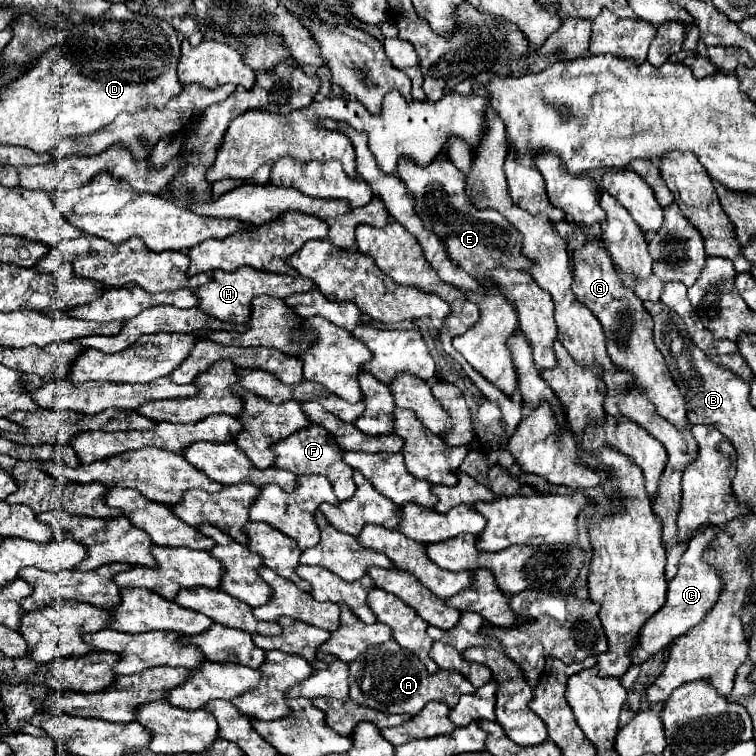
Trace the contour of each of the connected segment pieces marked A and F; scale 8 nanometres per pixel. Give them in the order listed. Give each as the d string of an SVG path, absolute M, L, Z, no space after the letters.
M396 641L380 643L376 647L368 647L360 659L354 659L348 663L348 679L350 679L350 699L376 709L384 713L408 713L416 715L428 701L440 701L448 707L454 707L464 693L474 693L476 689L464 675L458 671L438 671L428 673L422 661L412 655L410 651L404 651Z
M318 425L304 427L304 431L296 431L296 435L288 435L288 439L282 439L280 443L276 443L276 449L272 449L272 451L276 451L274 467L288 469L294 475L312 475L312 473L326 475L334 487L338 501L346 501L354 495L356 485L352 481L352 469L342 459L344 451L322 427L318 427Z

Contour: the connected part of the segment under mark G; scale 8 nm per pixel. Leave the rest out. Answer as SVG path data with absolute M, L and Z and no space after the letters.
M574 233L566 241L568 255L572 263L572 291L576 299L588 307L600 325L604 327L606 341L608 341L608 355L612 357L614 365L624 367L634 373L634 383L648 391L648 397L656 405L656 411L668 419L670 423L676 423L676 427L686 427L686 401L672 383L672 377L668 373L668 367L664 363L664 357L654 347L652 341L652 317L642 307L642 301L636 297L632 289L628 289L620 277L616 275L612 267L612 259L608 251L598 241L586 239L584 233Z

